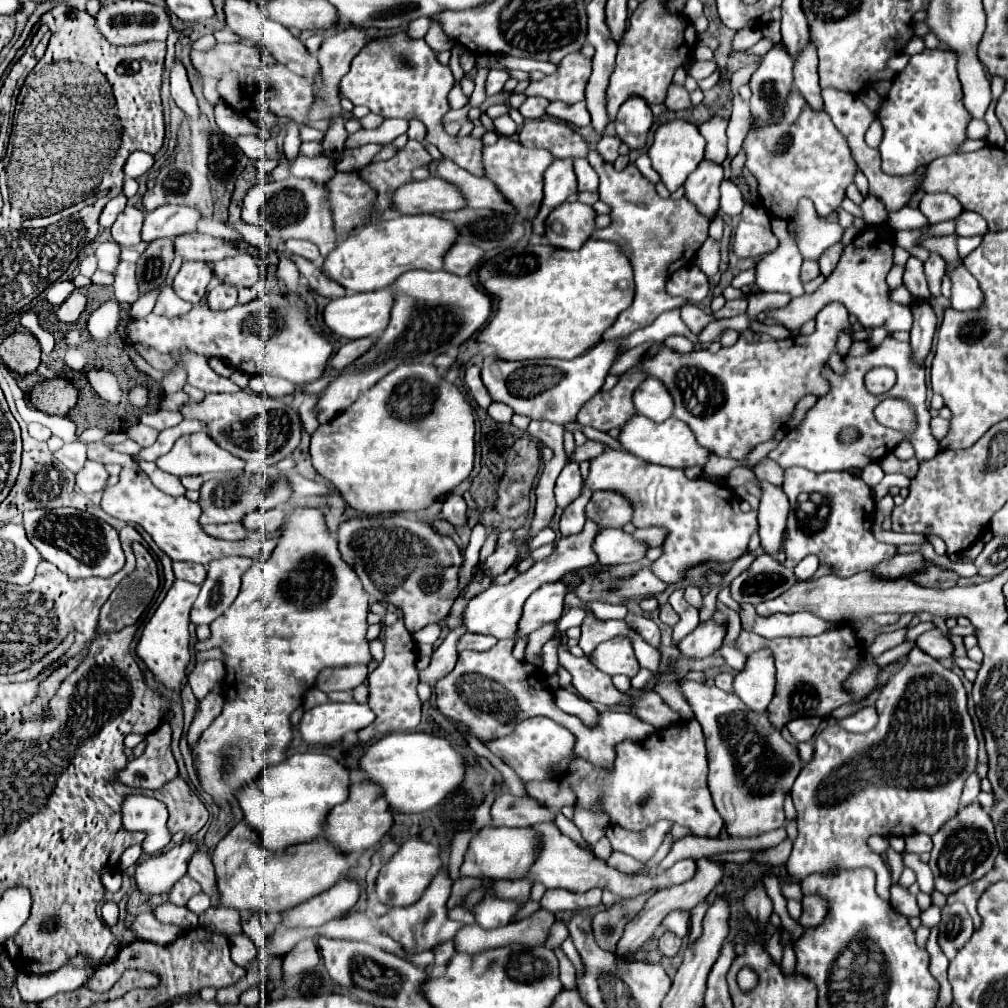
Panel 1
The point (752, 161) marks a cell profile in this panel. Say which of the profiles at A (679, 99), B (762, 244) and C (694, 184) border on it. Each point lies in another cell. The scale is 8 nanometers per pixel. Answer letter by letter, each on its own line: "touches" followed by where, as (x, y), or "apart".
A: apart
B: touches (765, 211)
C: apart

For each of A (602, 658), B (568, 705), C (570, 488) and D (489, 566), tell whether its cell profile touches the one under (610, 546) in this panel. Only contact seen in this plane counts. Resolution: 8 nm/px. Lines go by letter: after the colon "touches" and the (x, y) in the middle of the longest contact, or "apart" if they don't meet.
A: apart
B: apart
C: apart
D: apart

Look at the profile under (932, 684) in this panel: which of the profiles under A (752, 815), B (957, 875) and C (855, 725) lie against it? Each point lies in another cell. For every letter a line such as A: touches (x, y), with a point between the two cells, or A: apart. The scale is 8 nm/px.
A: touches (795, 779)
B: touches (945, 821)
C: touches (861, 732)

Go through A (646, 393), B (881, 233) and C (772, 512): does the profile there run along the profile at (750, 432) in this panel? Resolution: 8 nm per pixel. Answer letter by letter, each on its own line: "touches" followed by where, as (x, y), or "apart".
A: touches (666, 389)
B: touches (832, 302)
C: apart

